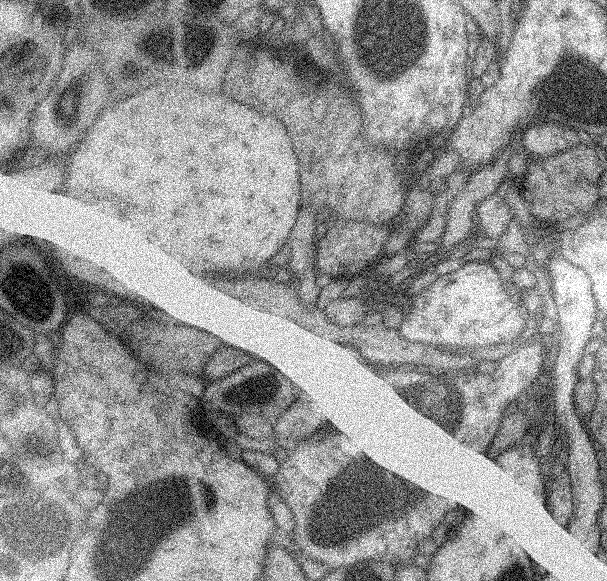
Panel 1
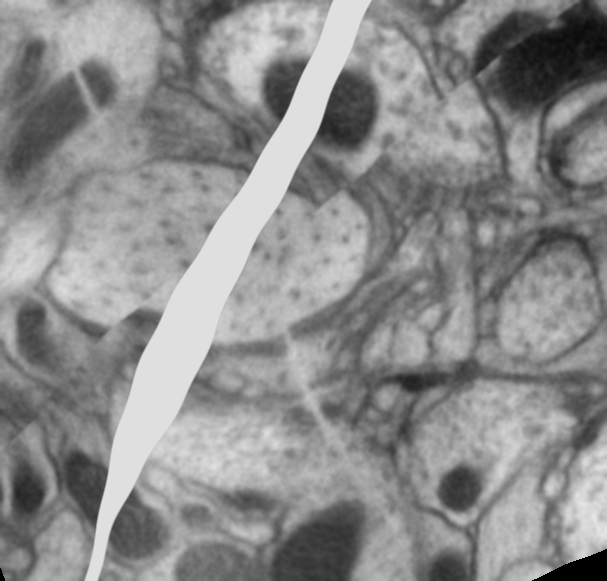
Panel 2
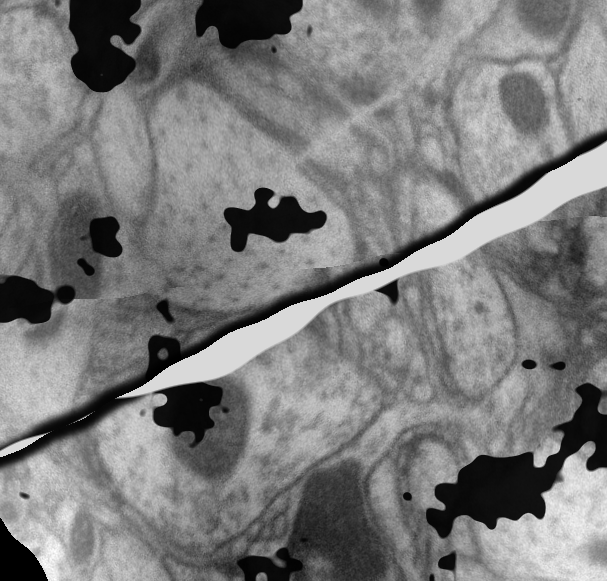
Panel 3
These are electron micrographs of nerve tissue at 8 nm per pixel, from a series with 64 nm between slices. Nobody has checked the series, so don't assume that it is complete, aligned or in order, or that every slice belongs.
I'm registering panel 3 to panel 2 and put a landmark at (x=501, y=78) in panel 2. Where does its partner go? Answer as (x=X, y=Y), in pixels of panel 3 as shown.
(x=311, y=492)

